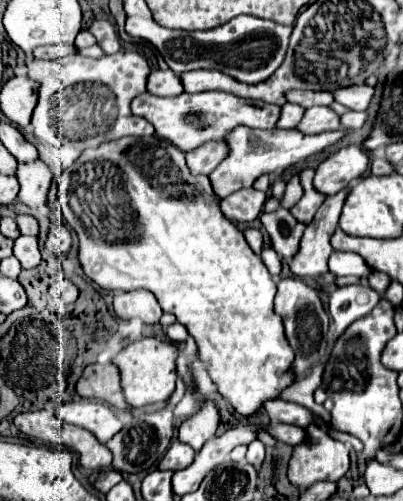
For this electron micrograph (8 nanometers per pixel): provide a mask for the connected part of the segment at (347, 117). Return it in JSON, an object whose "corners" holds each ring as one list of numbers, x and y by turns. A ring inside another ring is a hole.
{"corners":[[348,111,348,113,344,113,344,115,340,115,342,119,340,119,340,123,342,123,342,127,344,129,356,129,356,127,360,127,362,123,364,123,364,113,356,113,356,111]]}

